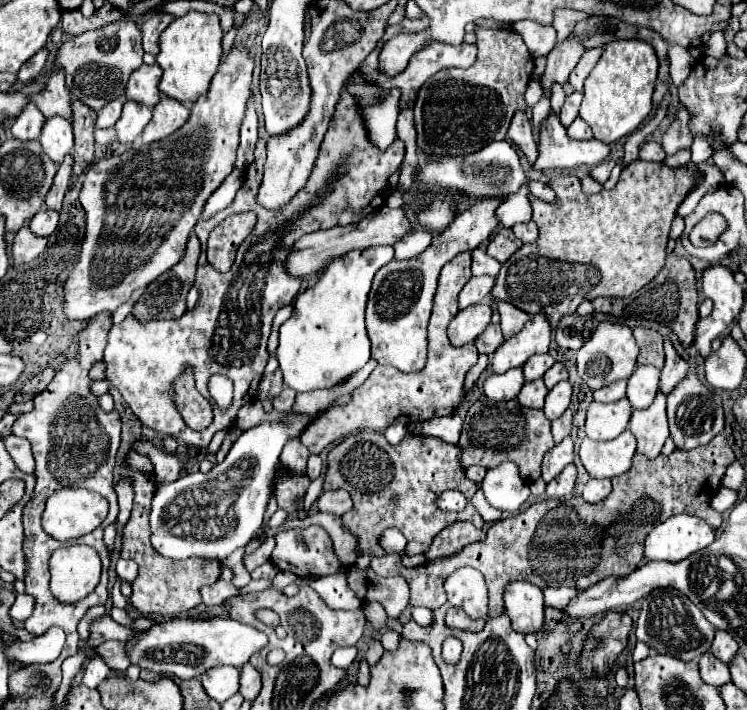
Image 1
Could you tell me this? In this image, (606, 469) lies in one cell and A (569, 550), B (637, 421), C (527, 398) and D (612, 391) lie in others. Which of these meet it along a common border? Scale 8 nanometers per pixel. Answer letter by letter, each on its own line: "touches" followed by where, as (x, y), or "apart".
A: touches (628, 470)
B: touches (634, 437)
C: apart
D: apart

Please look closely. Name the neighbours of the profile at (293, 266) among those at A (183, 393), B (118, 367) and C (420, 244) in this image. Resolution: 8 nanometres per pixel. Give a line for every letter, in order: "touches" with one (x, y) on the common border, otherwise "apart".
A: apart
B: touches (321, 229)
C: touches (402, 236)

